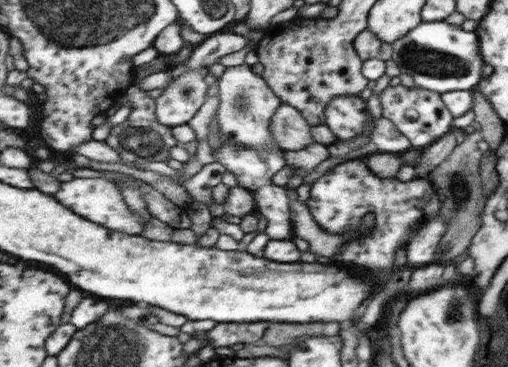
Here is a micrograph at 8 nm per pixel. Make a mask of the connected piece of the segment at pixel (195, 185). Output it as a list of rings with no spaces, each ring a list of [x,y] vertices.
[[[212,162],[201,166],[201,169],[193,176],[181,180],[181,185],[187,188],[187,192],[194,201],[202,202],[209,206],[214,202],[211,195],[211,187],[218,184],[221,176],[226,171],[219,162]]]

